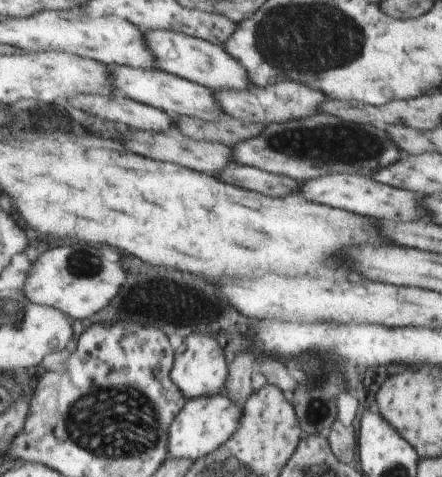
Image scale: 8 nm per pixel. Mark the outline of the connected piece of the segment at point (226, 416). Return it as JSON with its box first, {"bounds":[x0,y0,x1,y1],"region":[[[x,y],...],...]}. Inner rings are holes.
{"bounds":[169,391,244,461],"region":[[[226,391],[209,397],[186,400],[184,408],[177,414],[169,428],[169,454],[172,458],[189,458],[196,461],[221,447],[237,432],[244,417],[244,406],[238,405]]]}

